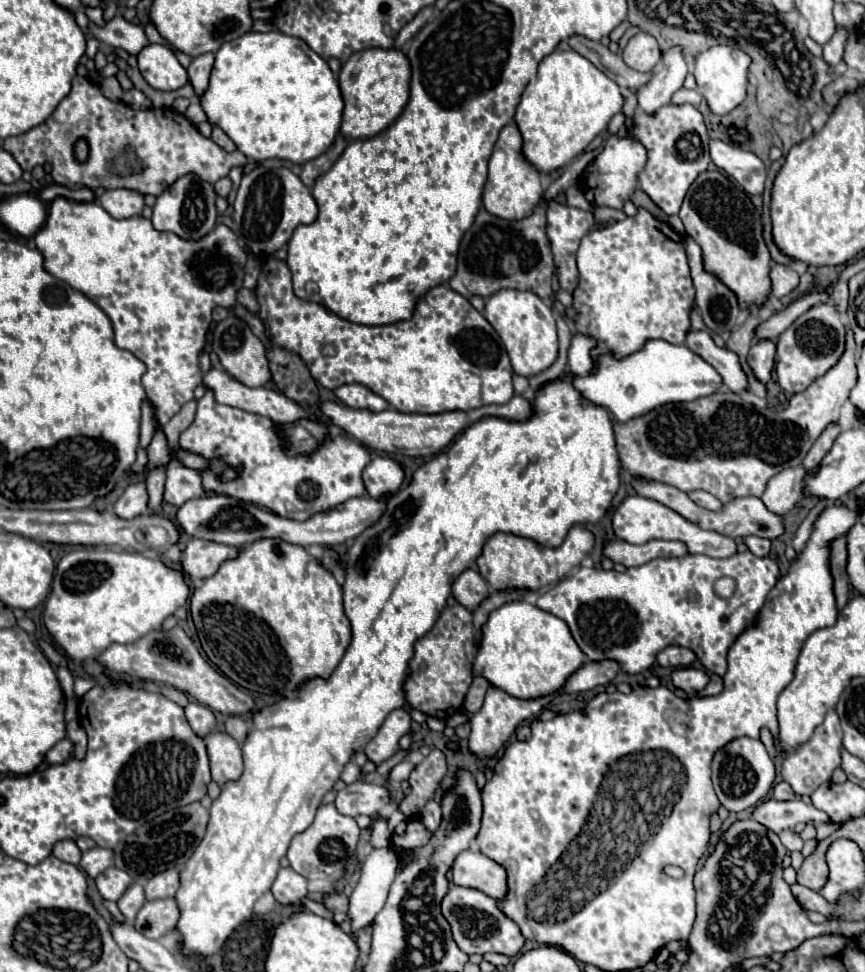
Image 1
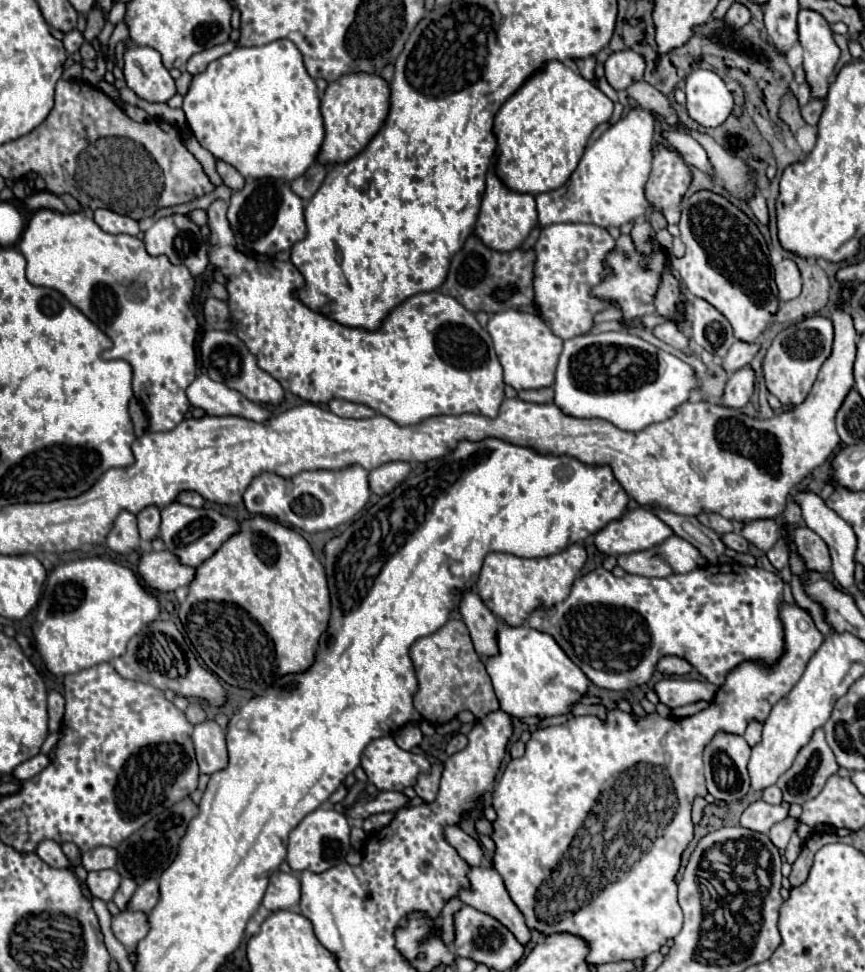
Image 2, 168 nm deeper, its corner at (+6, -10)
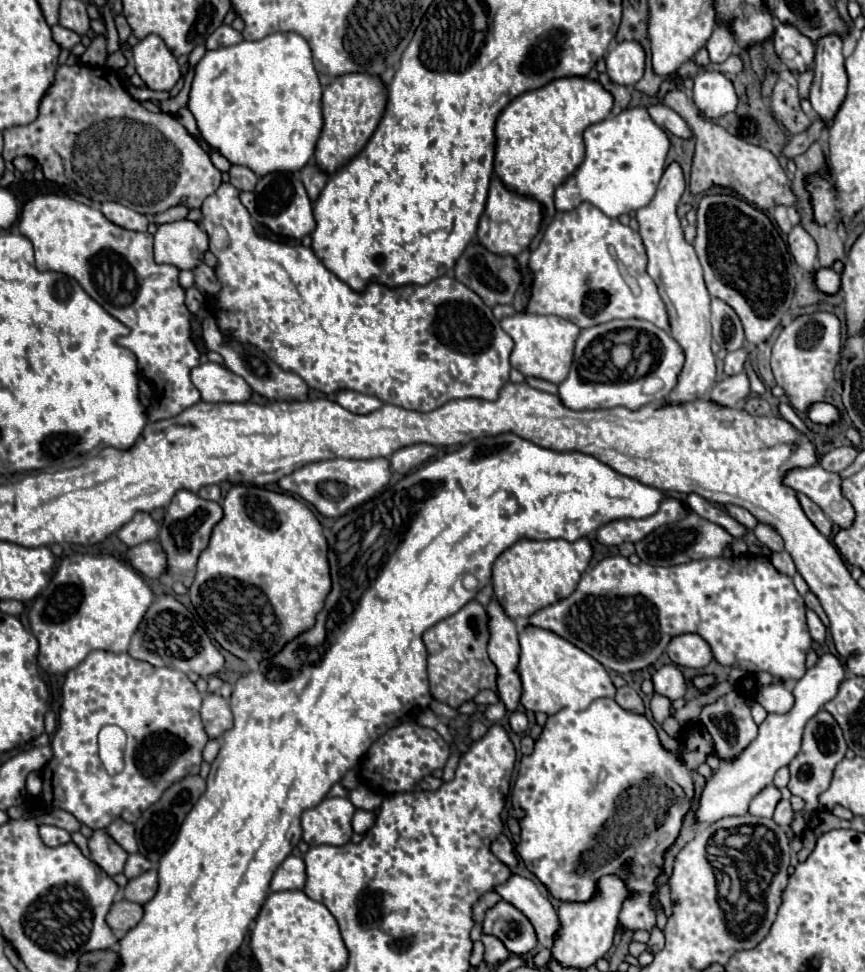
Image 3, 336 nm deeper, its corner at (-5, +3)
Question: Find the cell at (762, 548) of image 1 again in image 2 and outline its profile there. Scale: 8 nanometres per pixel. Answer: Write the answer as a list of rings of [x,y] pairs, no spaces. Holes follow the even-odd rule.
[[[736,531],[726,533],[726,535],[722,537],[722,541],[726,543],[726,547],[730,547],[730,549],[734,549],[734,551],[738,551],[738,553],[748,553],[750,543],[744,541],[744,537],[740,537],[740,533],[736,533]]]

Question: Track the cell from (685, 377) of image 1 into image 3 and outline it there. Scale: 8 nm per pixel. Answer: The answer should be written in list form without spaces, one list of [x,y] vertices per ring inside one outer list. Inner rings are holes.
[[[613,320],[601,326],[581,330],[575,344],[575,360],[569,376],[559,384],[559,400],[571,410],[593,410],[593,408],[615,408],[625,406],[637,410],[653,400],[665,400],[677,384],[677,376],[683,366],[681,346],[661,328],[647,320]]]

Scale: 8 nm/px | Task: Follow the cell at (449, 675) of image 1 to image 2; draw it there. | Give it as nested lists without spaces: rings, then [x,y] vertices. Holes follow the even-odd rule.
[[[450,619],[436,633],[418,639],[410,647],[410,659],[414,663],[418,691],[414,693],[416,711],[430,723],[442,725],[452,721],[460,711],[472,711],[478,719],[498,709],[490,677],[484,669],[484,661],[474,651],[466,625],[458,619]]]

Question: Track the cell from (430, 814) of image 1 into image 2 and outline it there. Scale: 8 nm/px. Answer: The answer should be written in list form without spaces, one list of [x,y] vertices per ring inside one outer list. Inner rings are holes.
[[[448,825],[444,827],[444,839],[456,849],[456,853],[468,863],[468,865],[480,865],[482,863],[482,855],[484,851],[480,849],[480,845],[470,837],[466,835],[460,827],[456,825]]]

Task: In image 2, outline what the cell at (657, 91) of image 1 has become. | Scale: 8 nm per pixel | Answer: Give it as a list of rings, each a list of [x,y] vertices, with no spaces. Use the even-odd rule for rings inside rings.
[[[636,107],[626,115],[626,119],[620,119],[614,127],[610,127],[594,145],[586,147],[568,183],[556,191],[540,193],[536,197],[540,227],[578,221],[600,227],[620,227],[644,217],[650,209],[650,203],[644,197],[644,185],[650,175],[652,133],[654,113]]]

